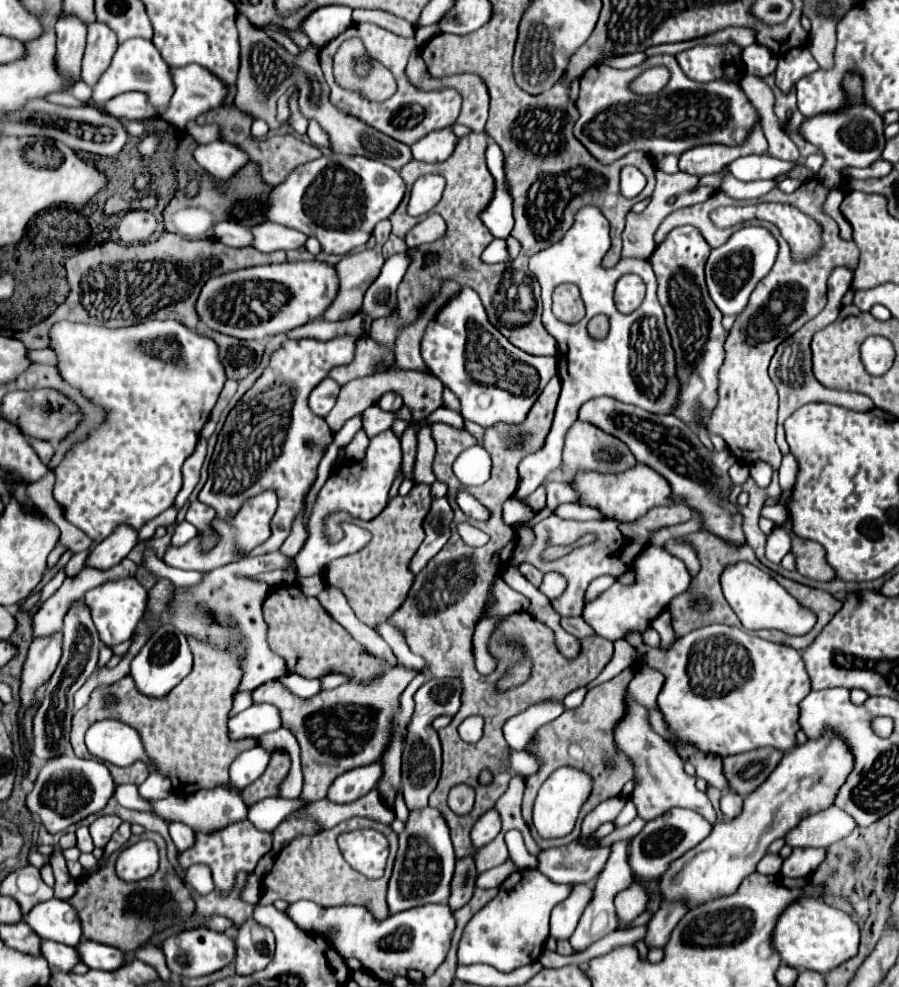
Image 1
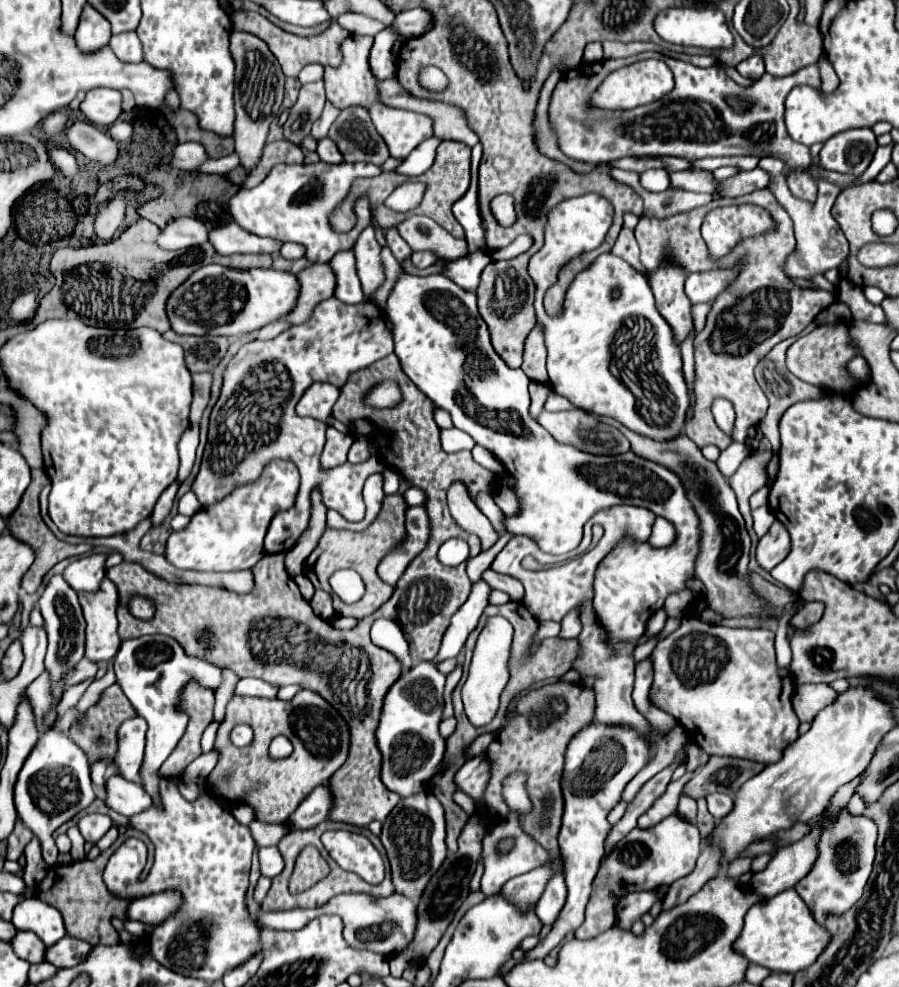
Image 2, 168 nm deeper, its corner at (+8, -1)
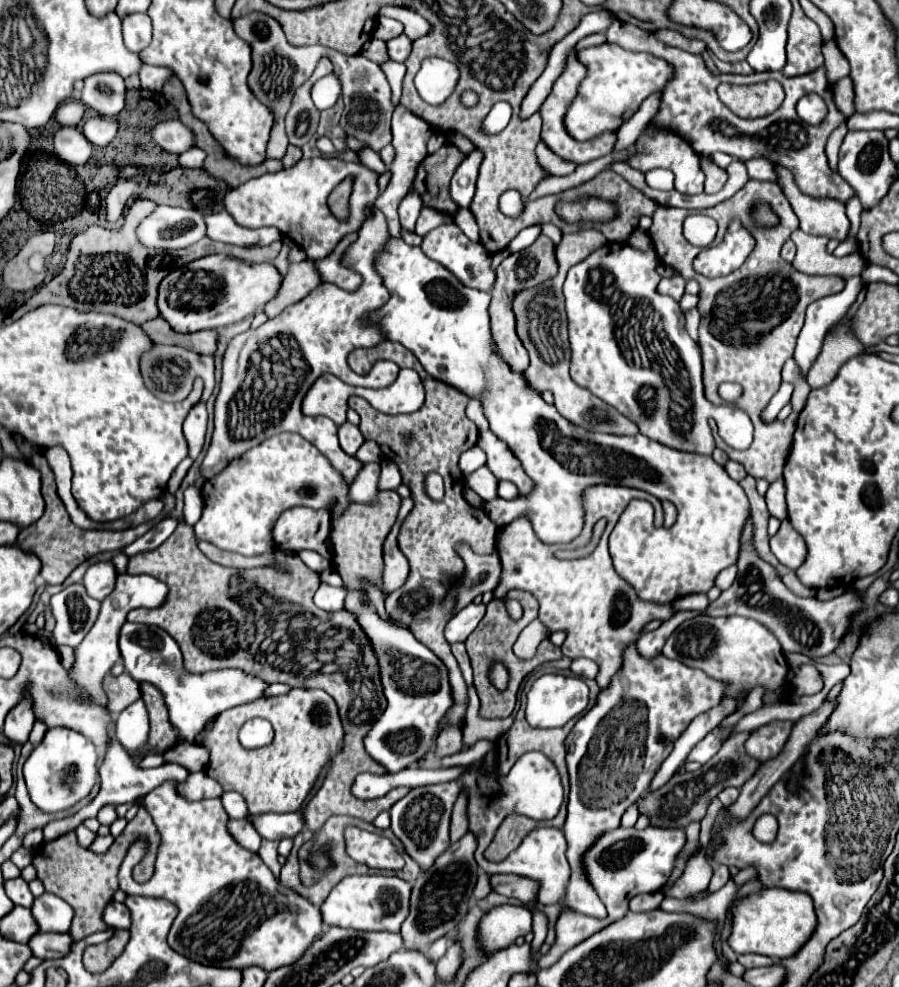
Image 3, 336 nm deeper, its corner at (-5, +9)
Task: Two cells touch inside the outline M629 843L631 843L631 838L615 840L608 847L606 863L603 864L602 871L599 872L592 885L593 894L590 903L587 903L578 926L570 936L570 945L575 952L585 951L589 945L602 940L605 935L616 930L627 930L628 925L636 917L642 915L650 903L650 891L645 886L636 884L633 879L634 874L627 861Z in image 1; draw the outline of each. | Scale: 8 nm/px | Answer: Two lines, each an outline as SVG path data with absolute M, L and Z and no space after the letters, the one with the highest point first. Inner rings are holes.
M631 838L615 840L611 842L610 847L608 847L606 863L603 864L602 871L599 872L595 883L592 885L593 894L591 895L590 903L587 903L586 910L583 911L578 926L575 927L574 933L570 936L570 945L575 952L585 951L589 945L602 940L605 935L618 930L619 920L616 916L614 898L616 898L616 894L630 887L632 882L635 882L633 879L633 871L631 871L627 861L629 843L631 843Z
M635 882L616 894L614 903L616 916L619 920L618 930L627 930L628 925L646 911L650 900L650 891L645 886Z

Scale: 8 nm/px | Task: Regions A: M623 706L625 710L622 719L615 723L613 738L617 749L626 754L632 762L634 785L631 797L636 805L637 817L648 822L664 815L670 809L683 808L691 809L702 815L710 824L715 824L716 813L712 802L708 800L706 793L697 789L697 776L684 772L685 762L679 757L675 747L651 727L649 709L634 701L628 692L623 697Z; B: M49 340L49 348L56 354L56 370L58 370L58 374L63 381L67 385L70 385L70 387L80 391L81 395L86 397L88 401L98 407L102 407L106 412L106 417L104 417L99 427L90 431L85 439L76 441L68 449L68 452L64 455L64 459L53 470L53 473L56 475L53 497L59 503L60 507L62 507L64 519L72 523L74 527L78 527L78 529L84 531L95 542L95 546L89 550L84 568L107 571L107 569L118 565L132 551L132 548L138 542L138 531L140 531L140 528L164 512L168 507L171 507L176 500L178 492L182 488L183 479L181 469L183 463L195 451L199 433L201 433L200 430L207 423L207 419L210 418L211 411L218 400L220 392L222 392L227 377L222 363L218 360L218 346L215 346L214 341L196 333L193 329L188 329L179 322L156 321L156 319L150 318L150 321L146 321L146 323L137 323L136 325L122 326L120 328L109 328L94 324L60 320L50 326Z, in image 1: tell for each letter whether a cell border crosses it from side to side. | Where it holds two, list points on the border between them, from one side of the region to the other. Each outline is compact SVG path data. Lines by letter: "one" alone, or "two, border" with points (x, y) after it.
A: one
B: two, border (137, 531), (129, 525), (121, 524), (108, 536), (95, 544)

